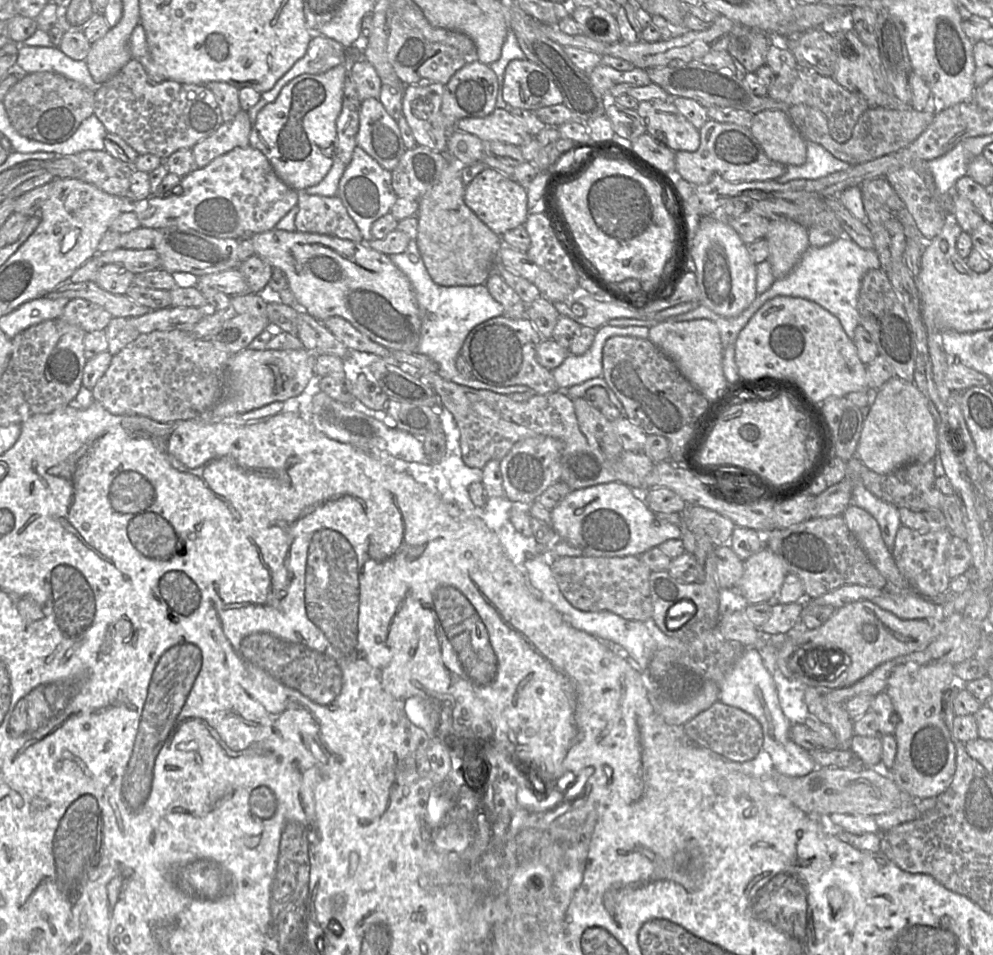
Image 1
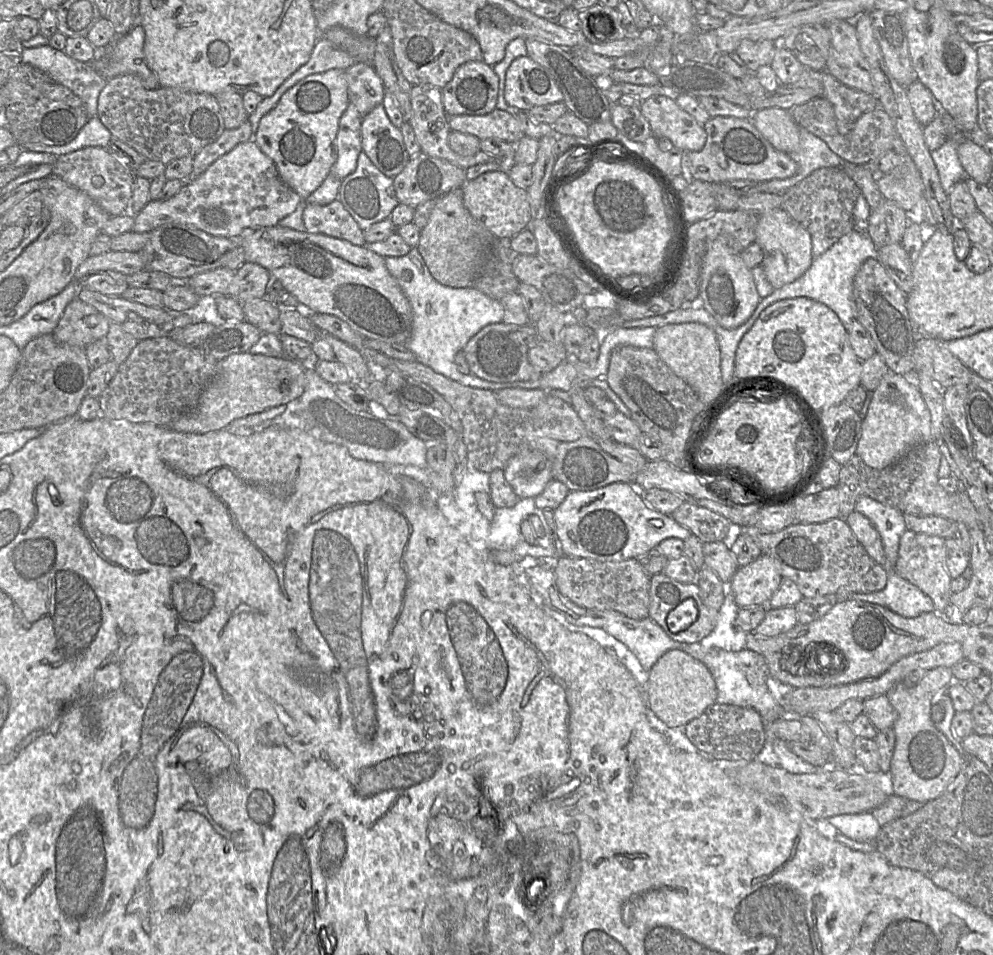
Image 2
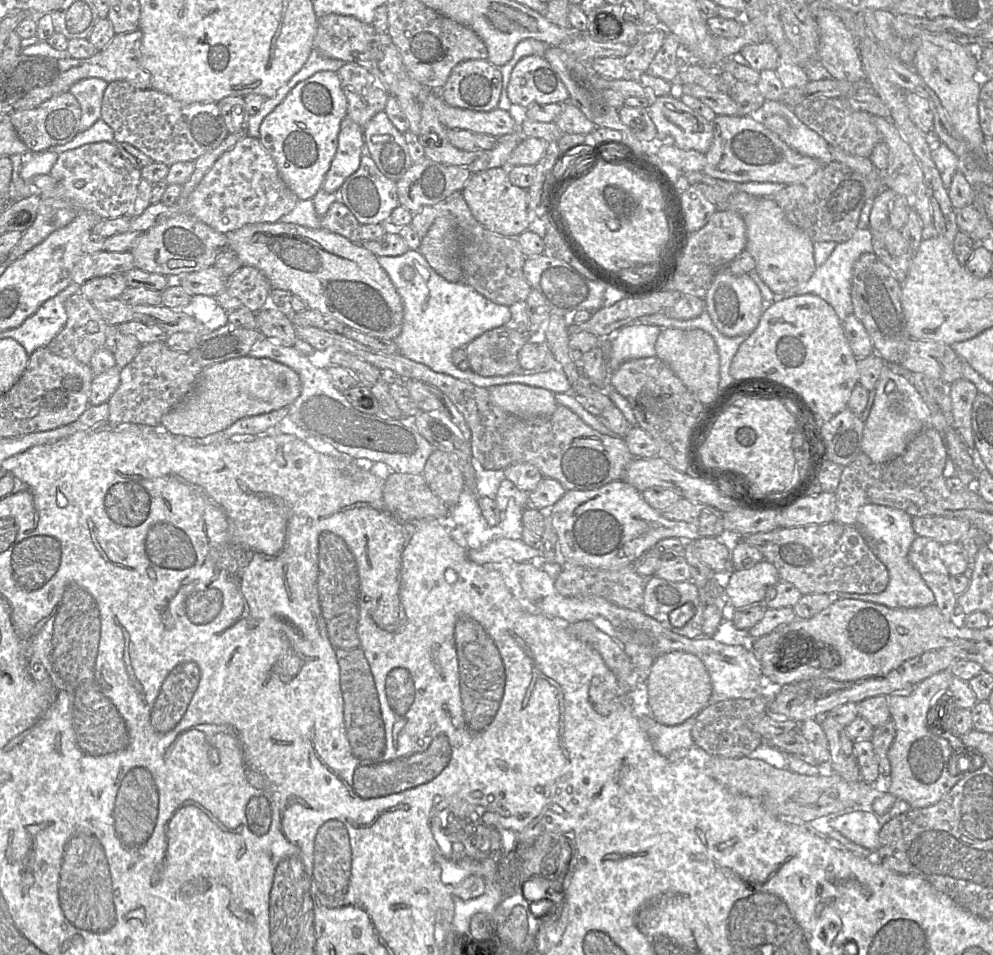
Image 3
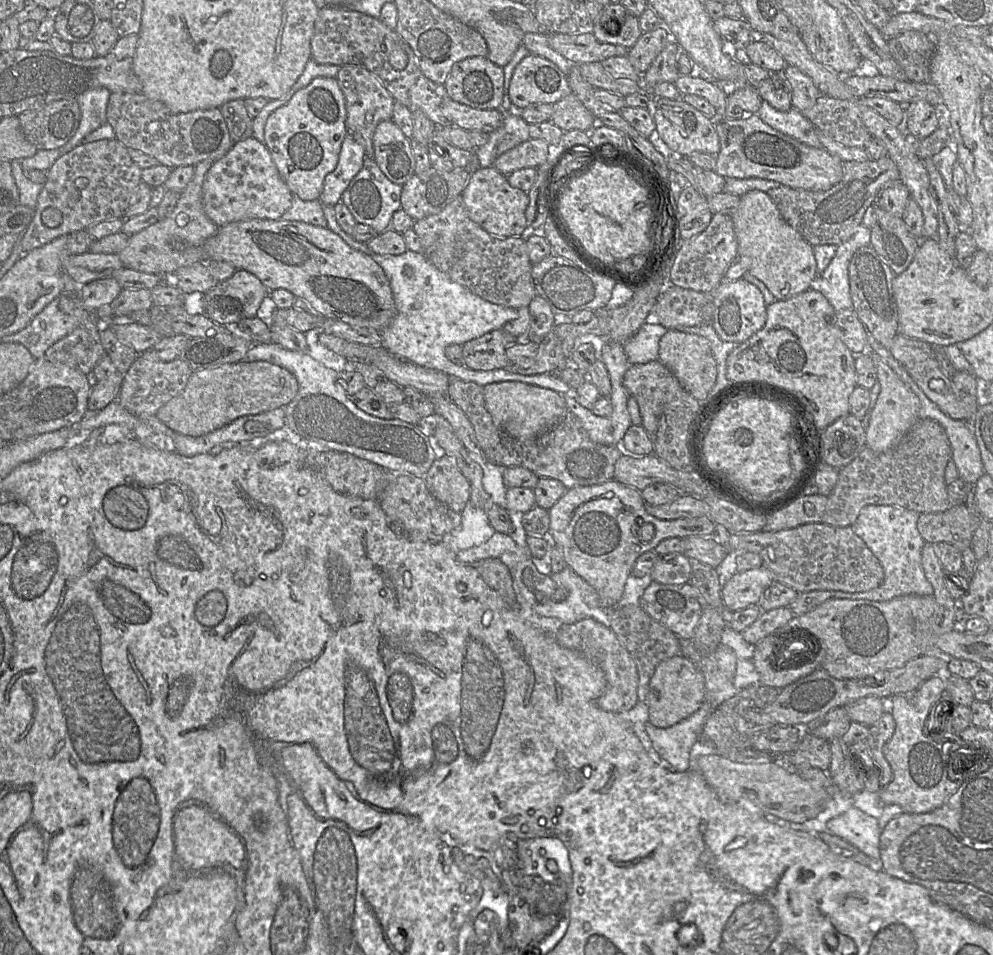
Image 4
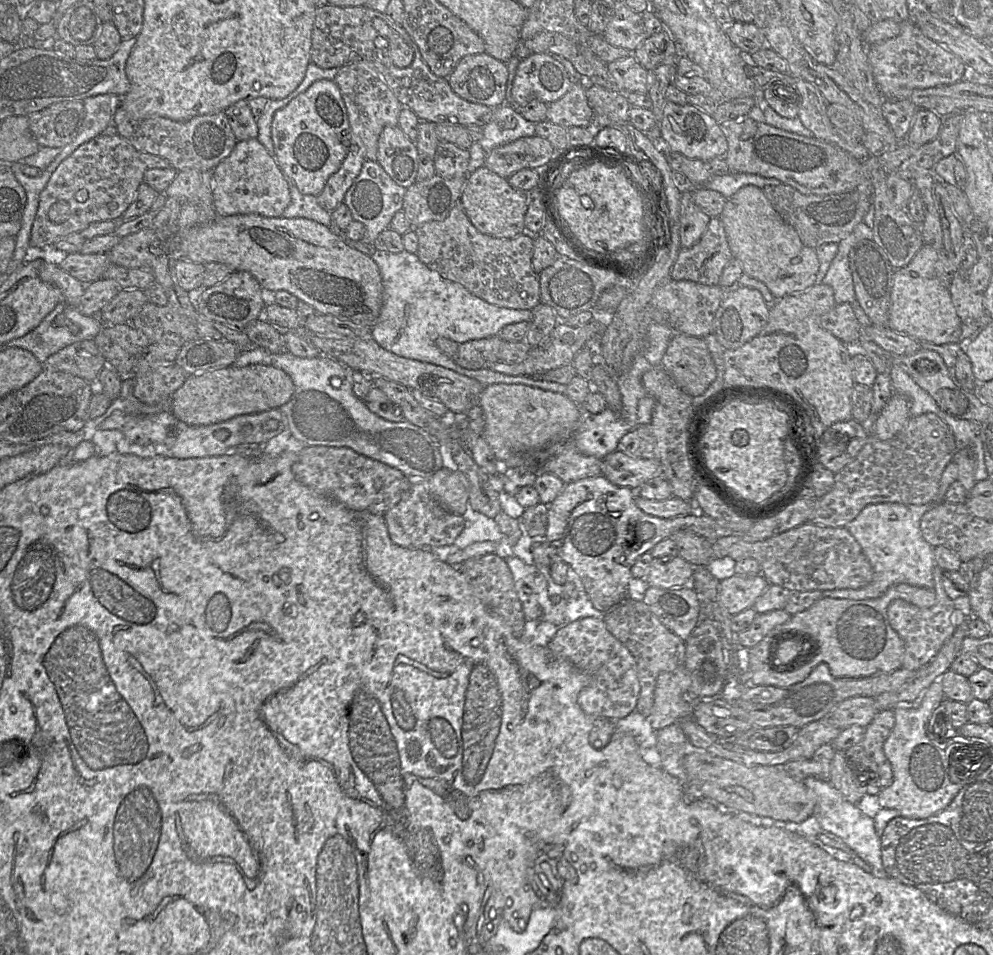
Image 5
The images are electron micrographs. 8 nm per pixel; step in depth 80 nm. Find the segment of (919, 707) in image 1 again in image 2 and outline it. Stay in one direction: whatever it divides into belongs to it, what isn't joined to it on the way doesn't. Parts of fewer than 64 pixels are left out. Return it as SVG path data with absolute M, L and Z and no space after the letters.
M937 667L925 671L920 681L914 687L908 688L903 682L899 682L885 694L897 712L897 719L893 726L896 741L889 771L892 781L892 793L904 799L925 804L937 798L955 779L962 768L962 759L958 751L947 740L944 734L935 727L931 720L933 700L940 693L947 692L948 687L953 681L951 668Z

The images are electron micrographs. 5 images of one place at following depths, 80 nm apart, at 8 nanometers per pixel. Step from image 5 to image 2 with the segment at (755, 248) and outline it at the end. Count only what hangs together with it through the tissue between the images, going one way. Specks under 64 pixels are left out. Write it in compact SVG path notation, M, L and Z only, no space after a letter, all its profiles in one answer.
M782 208L773 209L758 217L755 242L763 250L761 266L774 289L795 281L811 266L813 260L811 234Z

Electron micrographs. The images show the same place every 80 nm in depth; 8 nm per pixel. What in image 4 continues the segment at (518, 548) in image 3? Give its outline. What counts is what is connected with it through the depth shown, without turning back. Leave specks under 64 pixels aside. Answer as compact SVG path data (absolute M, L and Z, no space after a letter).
M495 532L482 545L459 551L457 553L457 559L462 563L476 563L486 558L500 558L505 552L523 554L525 548L520 547L510 535Z

